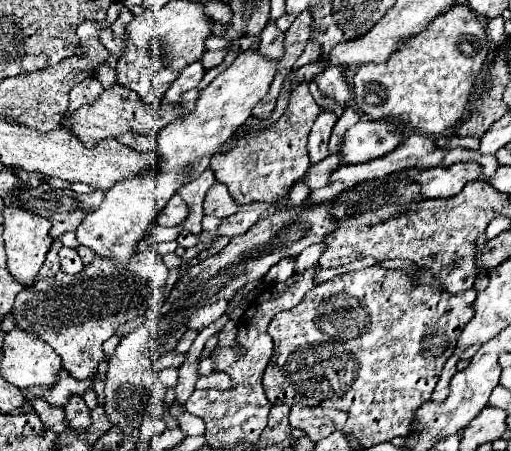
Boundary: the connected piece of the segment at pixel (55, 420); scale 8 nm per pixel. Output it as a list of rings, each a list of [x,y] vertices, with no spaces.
[[[35,398],[33,400],[33,410],[37,412],[37,416],[41,418],[43,426],[55,434],[61,434],[67,430],[67,424],[65,424],[65,414],[63,414],[63,408],[55,408],[47,402],[43,402],[41,398]]]

